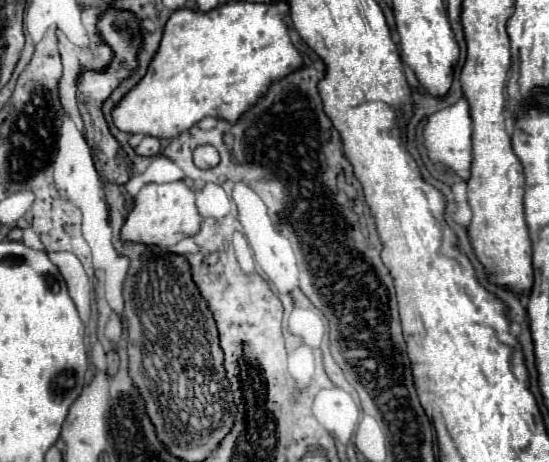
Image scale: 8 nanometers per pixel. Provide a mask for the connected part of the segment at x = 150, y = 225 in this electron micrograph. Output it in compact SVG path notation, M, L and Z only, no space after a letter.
M184 180L170 184L146 184L134 198L128 218L120 230L120 242L168 248L178 244L182 238L194 236L200 230L200 214L194 198L194 190Z

